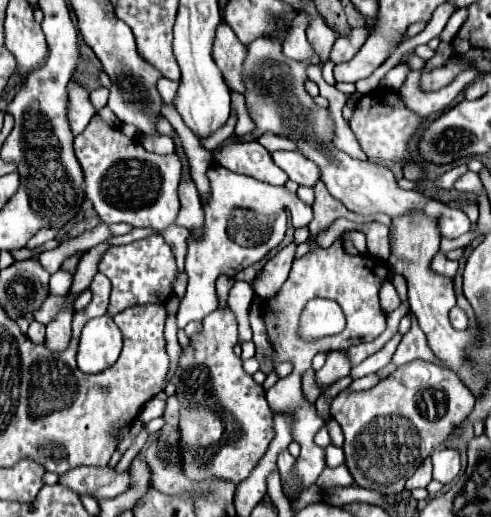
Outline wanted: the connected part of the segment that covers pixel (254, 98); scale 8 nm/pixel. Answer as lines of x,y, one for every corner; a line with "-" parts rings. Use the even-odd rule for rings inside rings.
258,37
250,45
246,45
246,61
244,61
244,97
246,97
246,109
250,119
254,121
254,131
246,135
232,135
236,141
256,141
264,133
280,135
296,143
296,149
314,161
320,169
320,179
326,183
332,197
342,201
350,211
356,211
360,215
374,215
374,213
388,213
390,217
404,215
412,209
424,209
428,215
436,217
440,223
440,231
444,237
460,237
462,233
470,231
470,219
466,213
458,207
424,199
418,191
404,191
396,185
396,179
392,171
380,163
372,161
358,161
352,159
348,153
338,149
334,145
334,119
328,109
320,109
312,95
304,89
304,83
308,81
306,69
308,65
318,63
318,57
314,55
308,61
294,61
288,59
282,53
280,41
274,37

